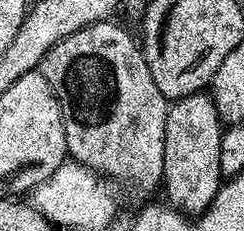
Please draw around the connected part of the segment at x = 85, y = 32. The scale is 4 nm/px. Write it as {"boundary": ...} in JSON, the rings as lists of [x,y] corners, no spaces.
{"boundary":[[[112,20],[100,21],[58,41],[40,60],[38,70],[50,82],[59,100],[67,155],[111,179],[124,182],[144,196],[157,191],[163,181],[166,114],[170,102],[155,85],[137,39],[135,42],[128,31],[114,23]]]}

